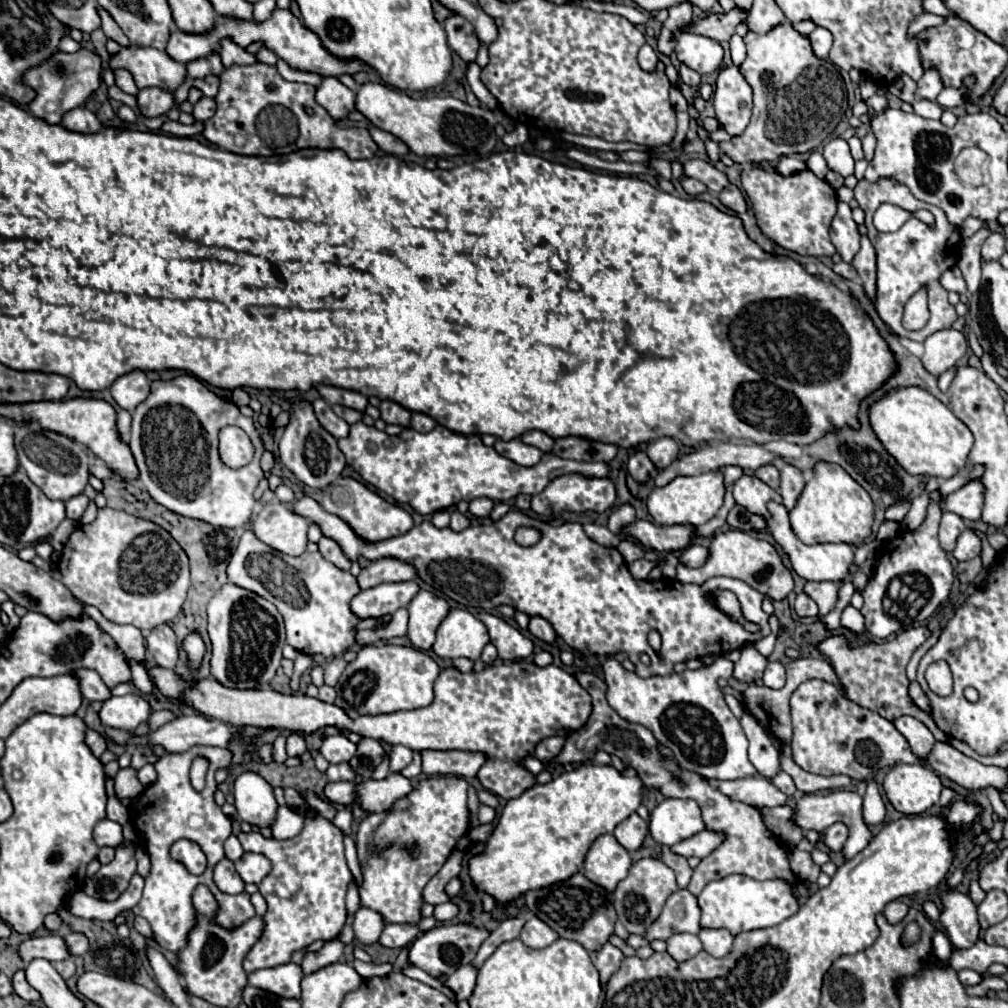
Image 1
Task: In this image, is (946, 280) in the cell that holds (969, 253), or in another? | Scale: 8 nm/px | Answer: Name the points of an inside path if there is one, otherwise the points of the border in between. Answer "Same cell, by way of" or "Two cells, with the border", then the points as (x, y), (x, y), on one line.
Two cells, with the border (955, 266), (958, 266), (958, 269), (960, 269), (960, 271), (962, 272), (962, 277), (966, 282), (967, 294)

